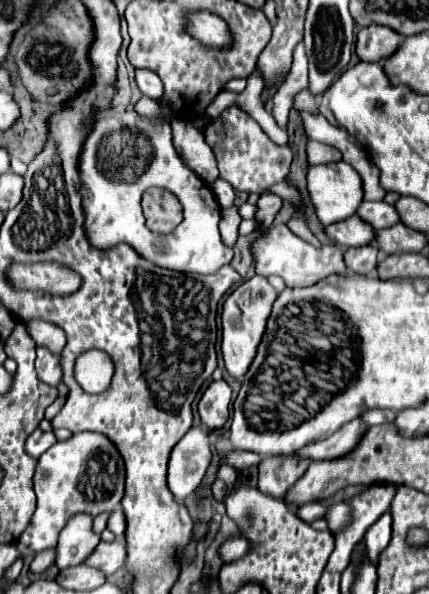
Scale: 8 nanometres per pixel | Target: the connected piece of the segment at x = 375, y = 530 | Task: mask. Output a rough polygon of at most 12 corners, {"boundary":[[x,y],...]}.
{"boundary":[[390,512],[382,514],[366,534],[364,542],[370,560],[378,554],[390,542]]}

